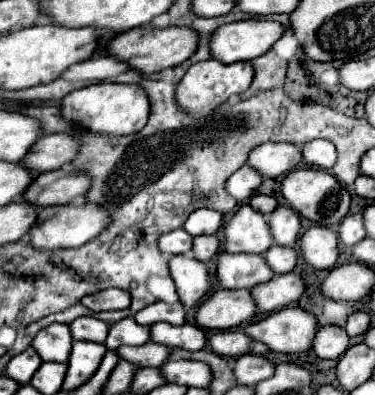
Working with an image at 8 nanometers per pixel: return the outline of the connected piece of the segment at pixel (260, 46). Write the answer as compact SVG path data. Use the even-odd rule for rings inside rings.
M242 20L220 26L212 34L210 50L216 60L224 64L238 60L254 60L266 54L274 42L282 38L286 28L270 20Z

